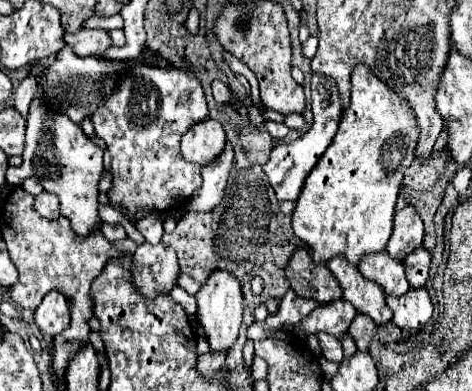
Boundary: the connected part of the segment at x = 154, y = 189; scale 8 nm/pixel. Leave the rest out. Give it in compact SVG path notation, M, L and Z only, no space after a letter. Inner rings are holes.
M134 61L122 65L116 83L118 85L110 93L110 97L106 97L92 115L94 131L104 139L112 157L112 187L108 191L110 205L114 209L120 209L122 213L128 213L134 221L138 219L138 211L168 211L182 207L188 197L192 197L192 193L202 185L202 169L196 163L186 161L180 153L180 137L186 133L186 129L208 117L208 105L200 81L194 73L180 67Z

